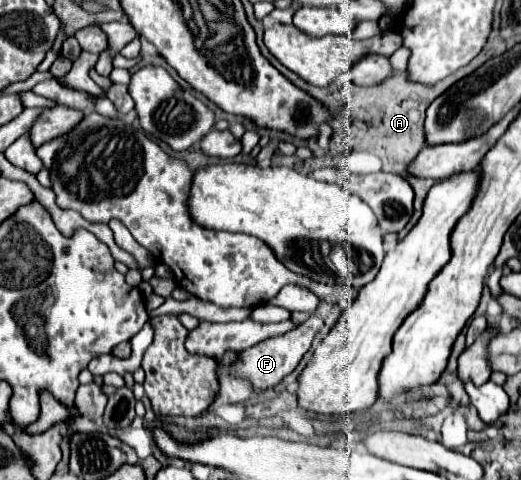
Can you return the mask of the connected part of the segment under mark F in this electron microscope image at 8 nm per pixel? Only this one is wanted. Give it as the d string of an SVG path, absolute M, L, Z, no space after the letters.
M309 318L305 320L303 324L299 324L295 330L283 334L283 336L275 336L275 338L269 338L265 342L259 342L247 350L241 352L241 362L231 366L231 368L219 368L219 376L223 376L225 372L229 374L235 374L235 376L243 376L247 380L251 380L251 384L257 388L257 390L267 390L267 388L273 388L277 386L287 374L291 374L297 364L301 362L301 358L305 356L305 352L311 348L311 342L317 334L317 330L321 328L321 320L319 318Z

